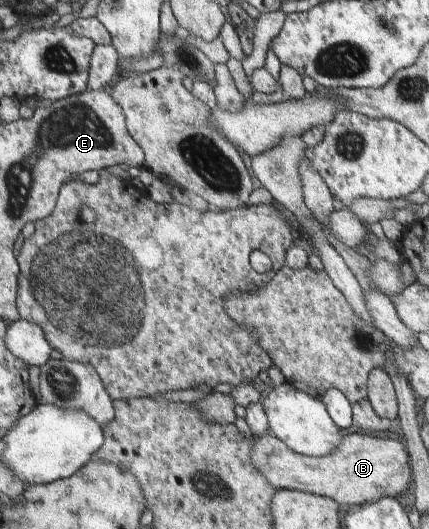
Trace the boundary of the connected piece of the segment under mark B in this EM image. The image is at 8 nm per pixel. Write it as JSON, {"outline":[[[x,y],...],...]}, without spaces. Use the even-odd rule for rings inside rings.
{"outline":[[[272,433],[258,437],[253,443],[253,465],[279,490],[299,490],[323,495],[343,507],[363,505],[380,497],[406,498],[407,485],[412,480],[409,455],[403,441],[351,433],[341,437],[341,443],[324,456],[309,456],[293,451],[285,441]]]}

